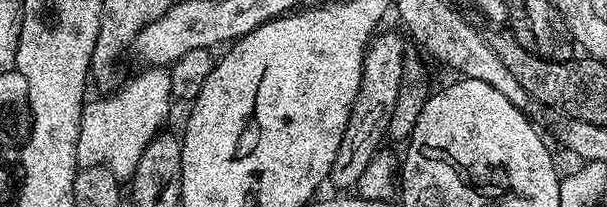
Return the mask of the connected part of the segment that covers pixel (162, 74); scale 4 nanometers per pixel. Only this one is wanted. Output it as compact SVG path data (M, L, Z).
M145 67L138 77L133 77L118 93L110 97L101 97L98 101L90 100L81 111L79 123L79 139L77 140L77 163L82 169L102 165L115 174L118 181L125 183L130 180L139 167L139 155L143 155L143 147L151 143L156 133L162 132L165 120L169 117L169 101L174 100L171 91L171 75L165 67Z

